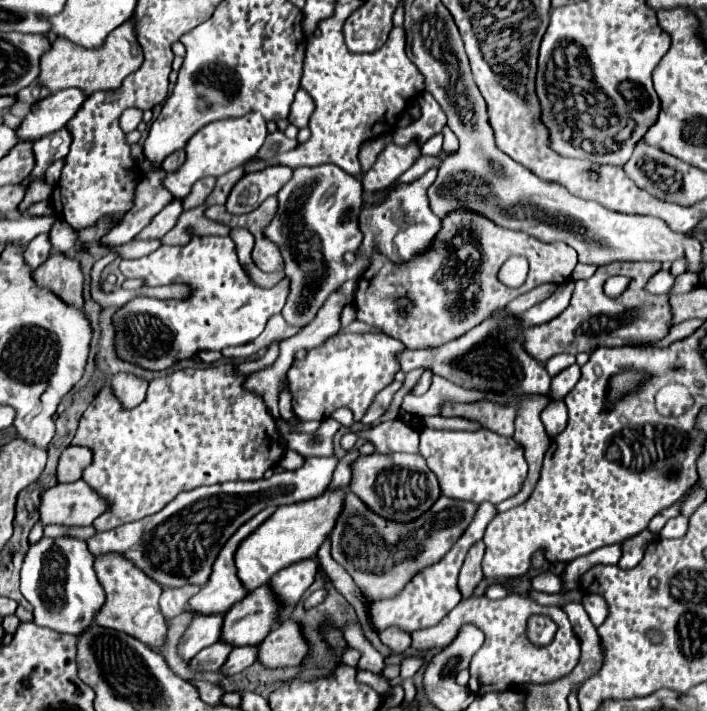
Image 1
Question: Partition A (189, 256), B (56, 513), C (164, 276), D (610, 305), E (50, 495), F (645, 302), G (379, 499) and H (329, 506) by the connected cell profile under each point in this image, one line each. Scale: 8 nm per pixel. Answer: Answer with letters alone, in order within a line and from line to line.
A C
B E
D F
G
H

